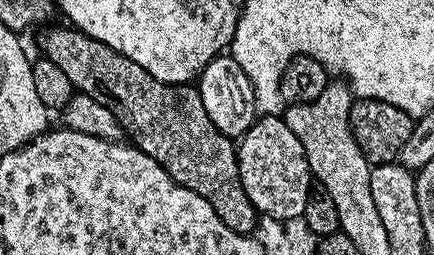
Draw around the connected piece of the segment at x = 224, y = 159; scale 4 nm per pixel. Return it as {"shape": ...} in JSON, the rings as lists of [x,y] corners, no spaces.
{"shape":[[[68,23],[57,24],[40,30],[44,60],[55,63],[71,79],[76,92],[103,103],[122,130],[133,133],[132,144],[151,155],[177,184],[203,195],[226,227],[236,233],[252,234],[258,228],[259,214],[243,191],[234,142],[211,123],[200,88],[163,83],[127,55],[107,47],[107,43],[91,39],[91,35]]]}

